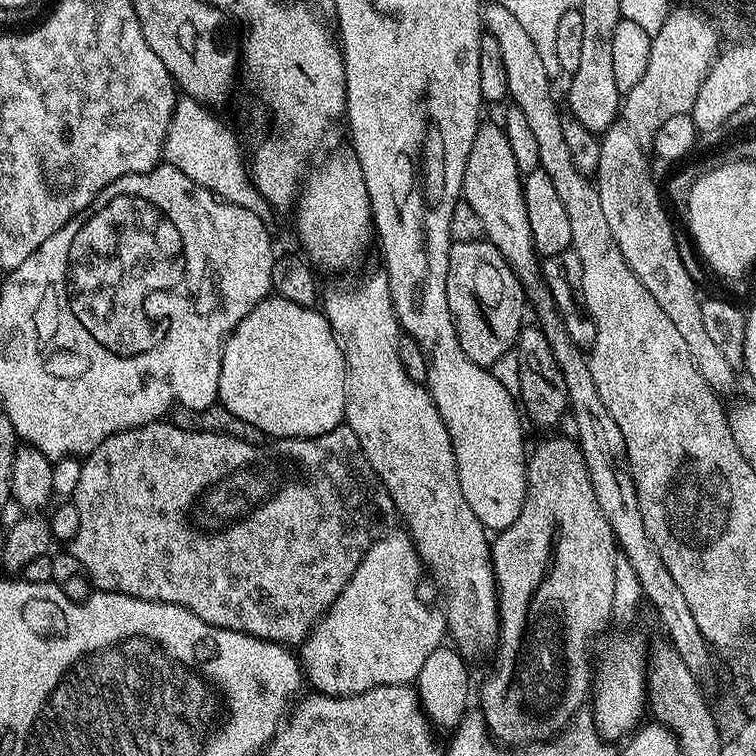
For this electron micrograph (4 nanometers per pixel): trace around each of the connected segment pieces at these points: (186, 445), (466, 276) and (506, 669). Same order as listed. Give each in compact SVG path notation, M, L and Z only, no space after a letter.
M157 422L127 428L125 432L106 438L102 446L88 453L81 463L81 478L74 503L78 508L80 523L77 536L70 543L70 551L74 558L78 558L81 569L99 591L117 592L150 602L177 604L190 610L210 626L250 634L259 640L269 640L285 646L304 643L312 627L336 601L338 594L342 594L346 582L350 582L354 570L358 570L358 562L362 562L366 550L370 550L374 541L389 535L397 527L395 524L398 524L396 507L386 486L370 466L354 430L346 426L335 428L321 436L301 440L276 438L263 444L242 442L238 438L223 436L221 432L182 430L175 422Z
M487 239L453 243L448 249L446 298L462 350L470 362L491 369L502 354L513 351L525 323L526 297L519 278Z
M552 436L544 440L536 449L531 449L526 460L528 470L528 489L524 491L524 505L514 518L509 528L501 528L495 533L492 545L492 569L496 579L496 603L500 609L500 630L496 651L496 672L492 672L484 680L480 688L479 711L484 713L484 721L488 734L501 746L527 746L547 742L559 737L567 728L573 716L585 707L594 684L594 656L592 660L592 643L596 635L613 619L614 606L614 566L618 555L618 545L610 530L610 522L606 522L606 514L602 514L602 506L598 506L598 498L594 498L594 486L590 482L590 474L586 470L586 458L582 454L579 443L575 439L567 440L564 436Z

